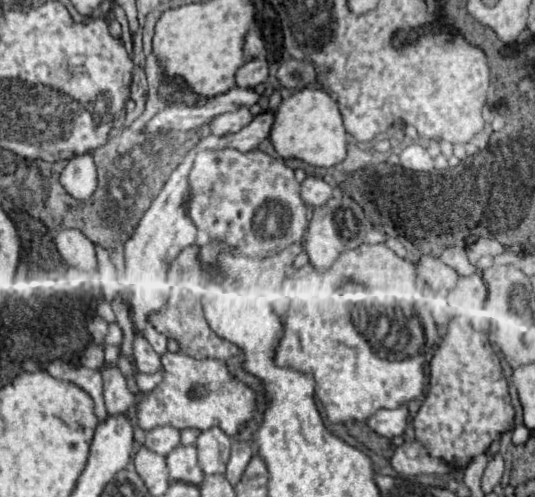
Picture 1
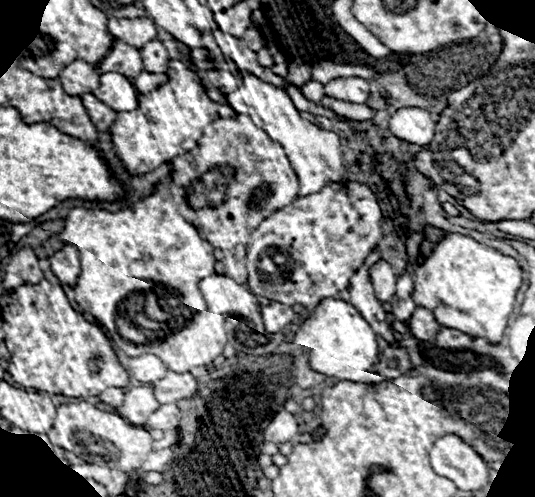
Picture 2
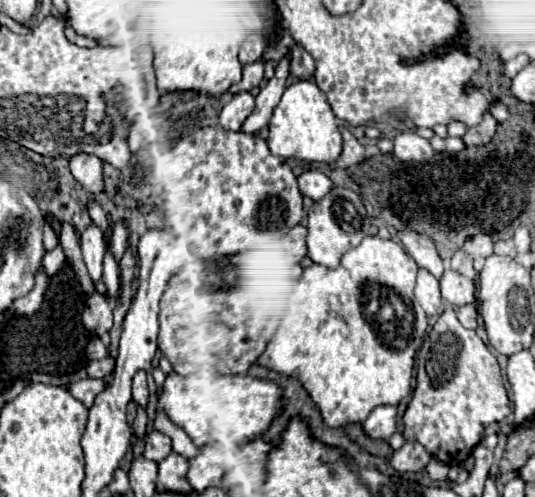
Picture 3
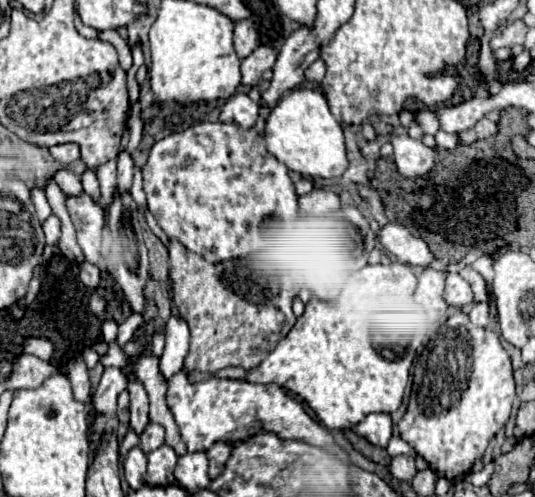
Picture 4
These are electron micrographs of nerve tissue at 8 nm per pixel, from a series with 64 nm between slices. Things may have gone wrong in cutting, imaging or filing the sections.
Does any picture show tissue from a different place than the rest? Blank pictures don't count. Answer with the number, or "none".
none

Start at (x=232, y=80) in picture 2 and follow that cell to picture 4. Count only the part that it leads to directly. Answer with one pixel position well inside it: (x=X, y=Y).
(x=139, y=417)

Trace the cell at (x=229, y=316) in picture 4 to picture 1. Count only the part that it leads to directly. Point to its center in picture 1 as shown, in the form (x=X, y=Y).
(x=185, y=320)

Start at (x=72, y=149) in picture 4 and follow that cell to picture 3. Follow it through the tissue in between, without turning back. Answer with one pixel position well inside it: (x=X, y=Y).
(x=87, y=168)

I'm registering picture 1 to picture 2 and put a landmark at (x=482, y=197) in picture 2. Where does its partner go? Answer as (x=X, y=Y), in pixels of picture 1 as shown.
(x=109, y=82)

